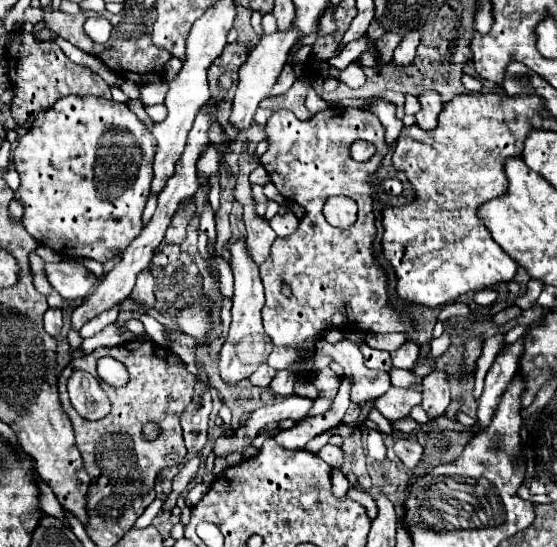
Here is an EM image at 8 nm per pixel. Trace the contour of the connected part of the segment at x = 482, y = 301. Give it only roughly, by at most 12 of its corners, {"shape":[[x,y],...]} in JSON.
{"shape":[[495,289],[475,293],[475,303],[483,307],[497,299]]}

